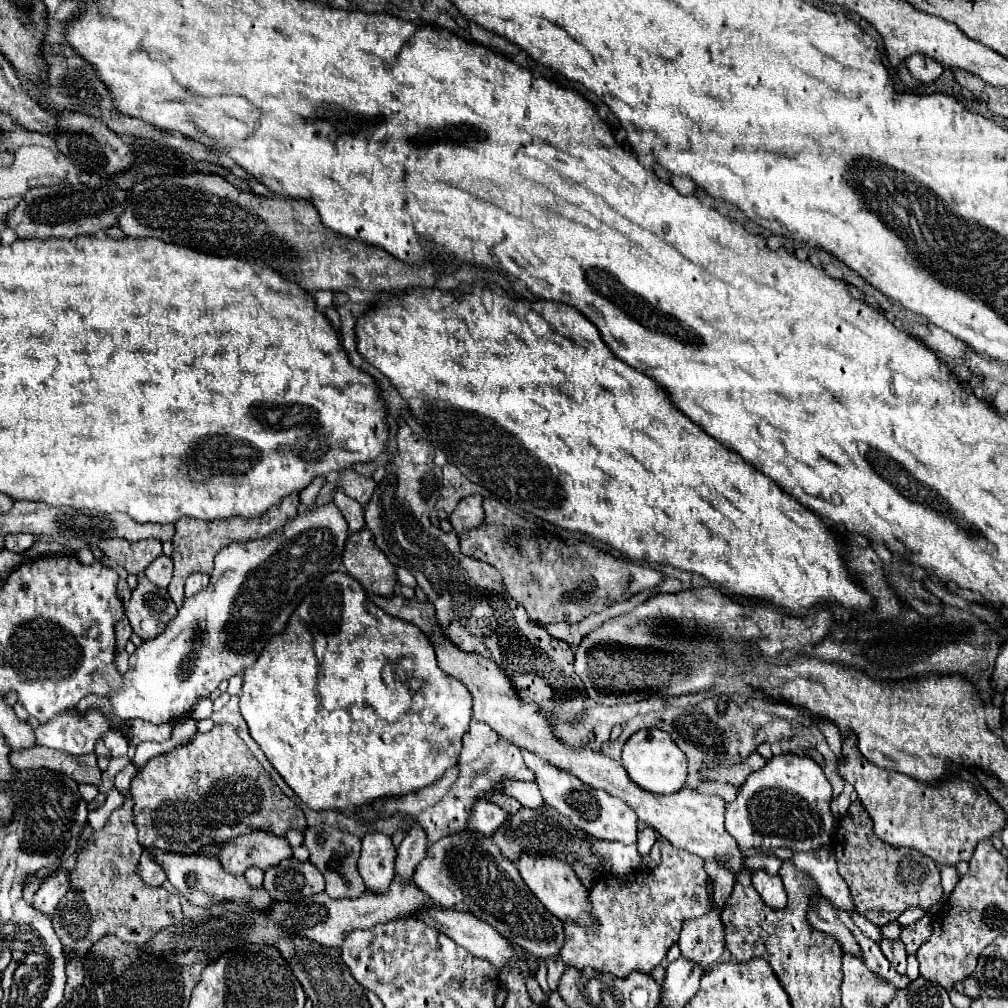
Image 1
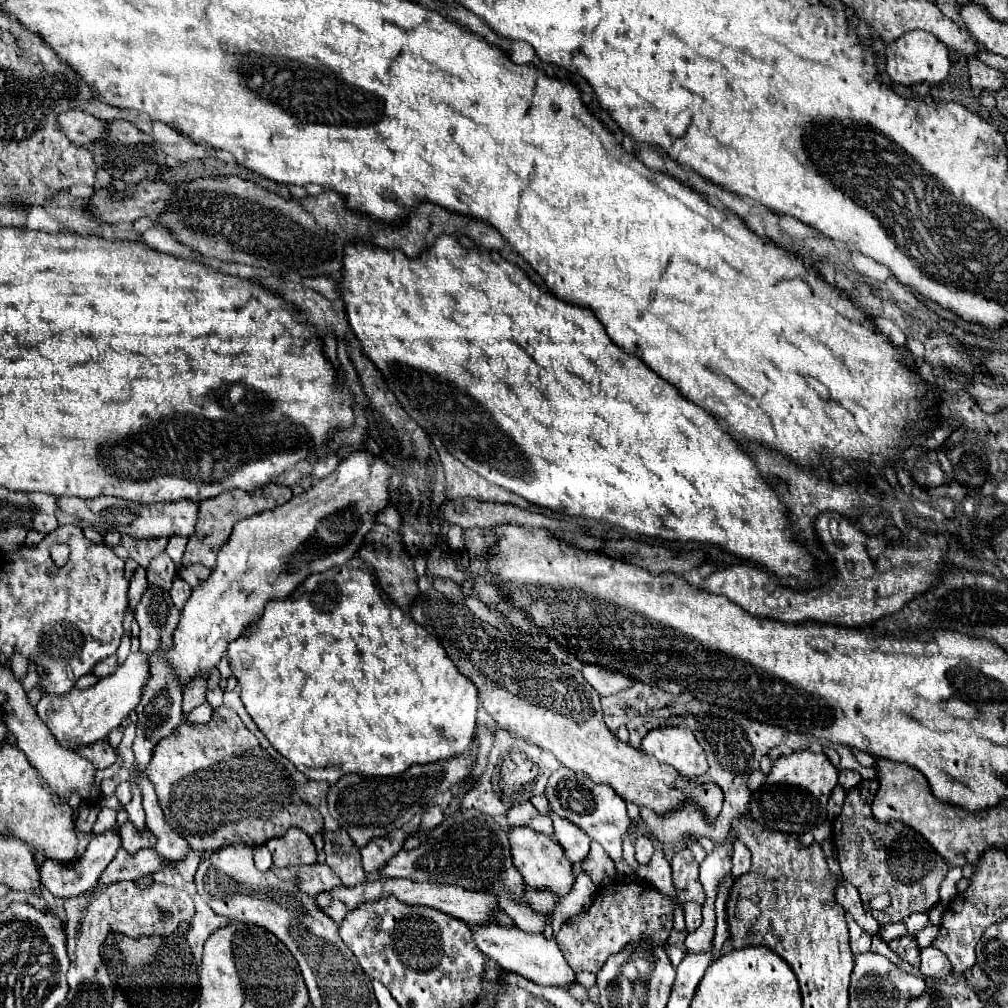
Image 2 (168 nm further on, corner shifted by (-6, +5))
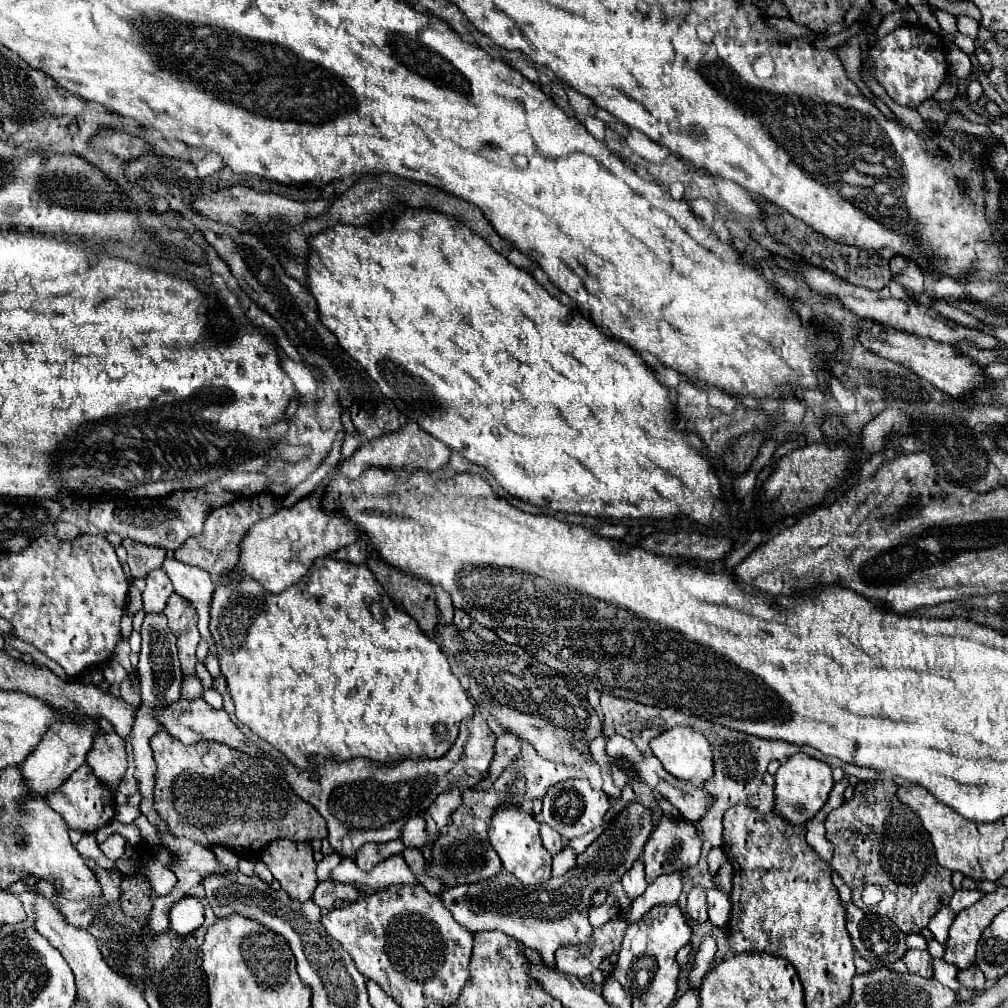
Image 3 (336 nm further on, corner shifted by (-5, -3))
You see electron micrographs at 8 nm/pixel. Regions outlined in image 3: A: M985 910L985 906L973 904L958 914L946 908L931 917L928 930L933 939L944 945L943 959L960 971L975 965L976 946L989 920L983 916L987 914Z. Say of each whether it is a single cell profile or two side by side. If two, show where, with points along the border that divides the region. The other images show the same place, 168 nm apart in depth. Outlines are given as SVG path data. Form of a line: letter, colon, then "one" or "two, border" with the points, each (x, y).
A: two, border (956, 914), (948, 928), (947, 939), (944, 945)

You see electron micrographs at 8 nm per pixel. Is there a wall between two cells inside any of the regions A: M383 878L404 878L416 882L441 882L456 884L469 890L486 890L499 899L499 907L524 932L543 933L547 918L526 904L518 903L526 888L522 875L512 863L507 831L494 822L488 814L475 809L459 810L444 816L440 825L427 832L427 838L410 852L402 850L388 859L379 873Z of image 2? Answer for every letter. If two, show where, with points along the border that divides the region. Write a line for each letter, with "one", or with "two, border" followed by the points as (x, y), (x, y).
A: one

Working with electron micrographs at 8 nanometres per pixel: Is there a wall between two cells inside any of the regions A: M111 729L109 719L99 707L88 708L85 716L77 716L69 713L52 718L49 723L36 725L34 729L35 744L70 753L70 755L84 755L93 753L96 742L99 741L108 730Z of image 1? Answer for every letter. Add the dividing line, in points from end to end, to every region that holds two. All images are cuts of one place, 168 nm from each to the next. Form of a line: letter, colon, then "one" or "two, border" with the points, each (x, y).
A: one

